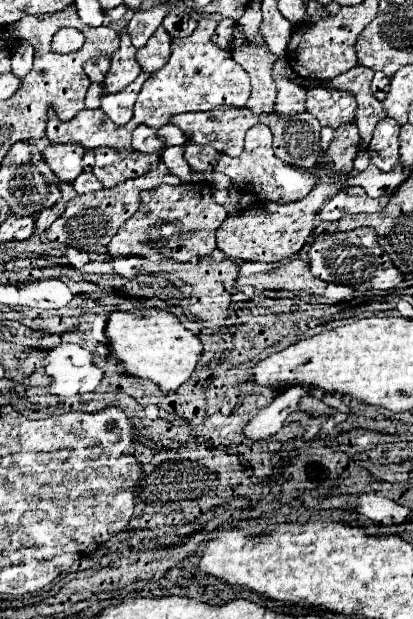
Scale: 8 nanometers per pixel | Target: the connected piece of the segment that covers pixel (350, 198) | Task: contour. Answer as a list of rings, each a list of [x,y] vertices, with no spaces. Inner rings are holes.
[[[346,187],[320,209],[318,217],[320,221],[338,221],[348,213],[376,213],[382,211],[388,201],[390,195],[372,199],[366,195],[366,191],[360,191],[360,187]]]

